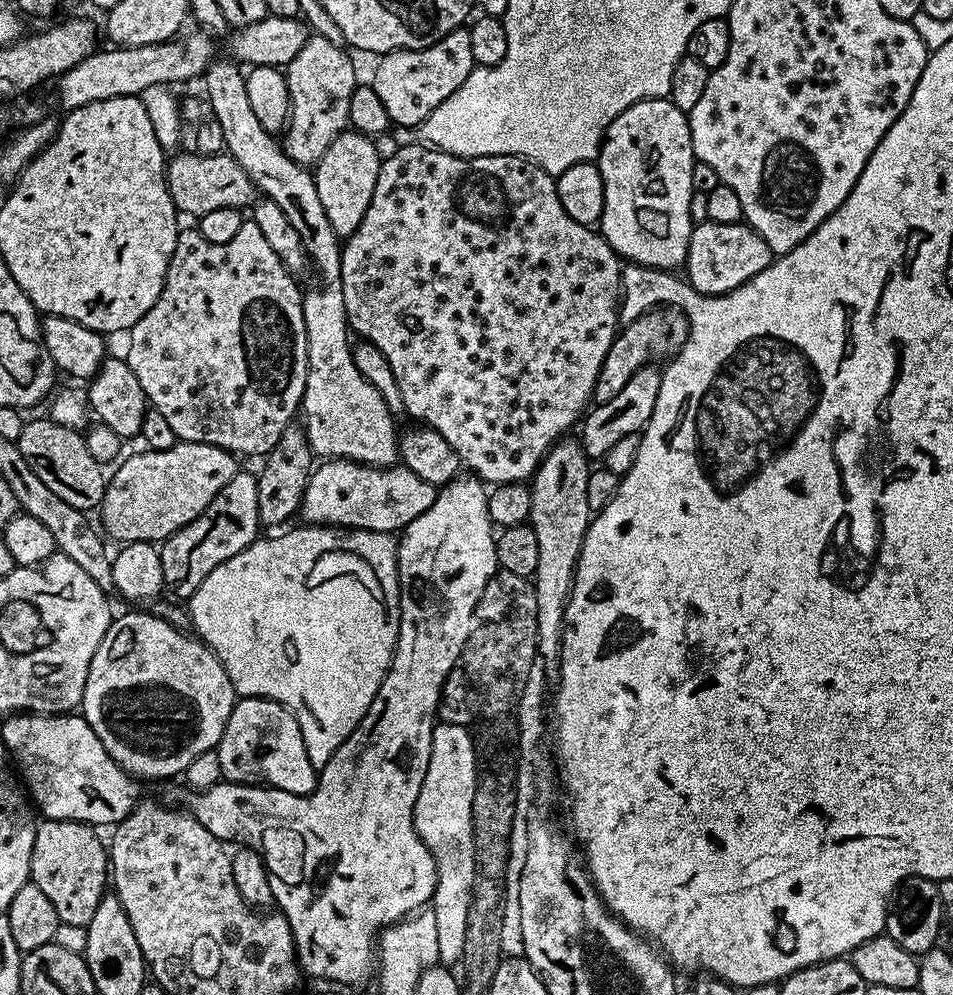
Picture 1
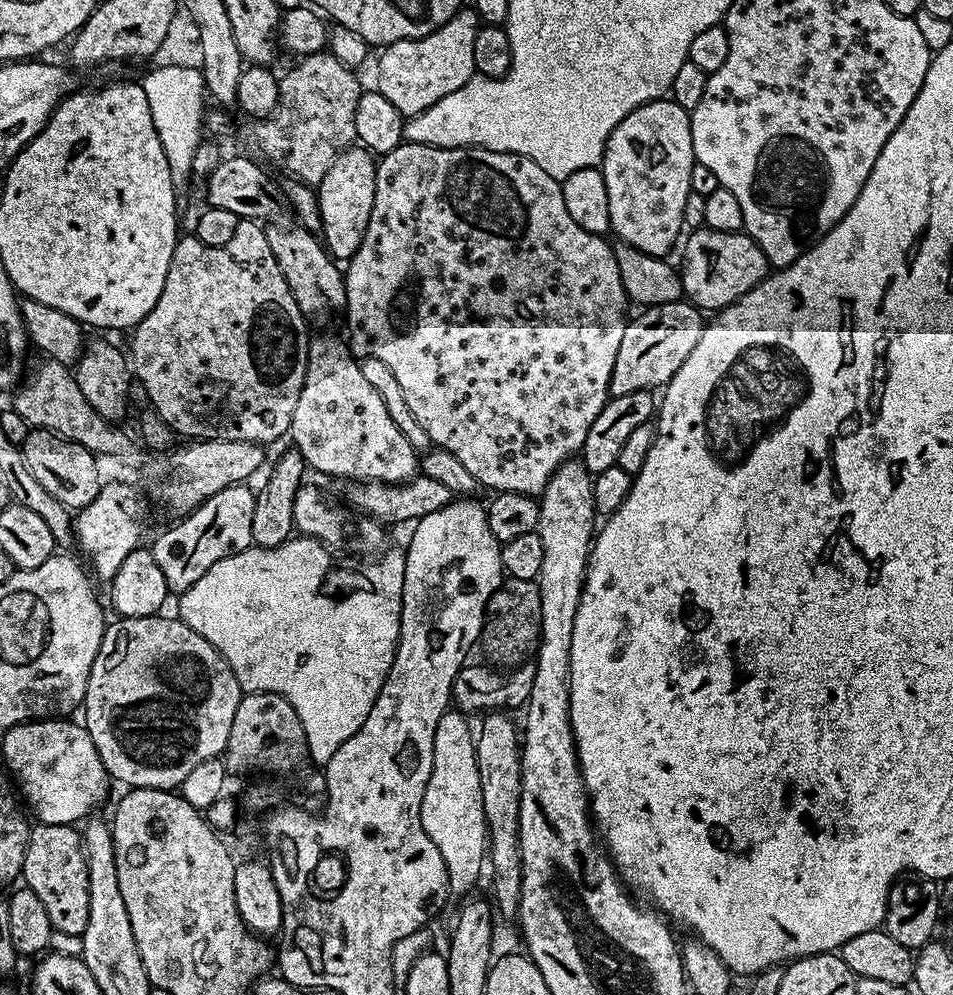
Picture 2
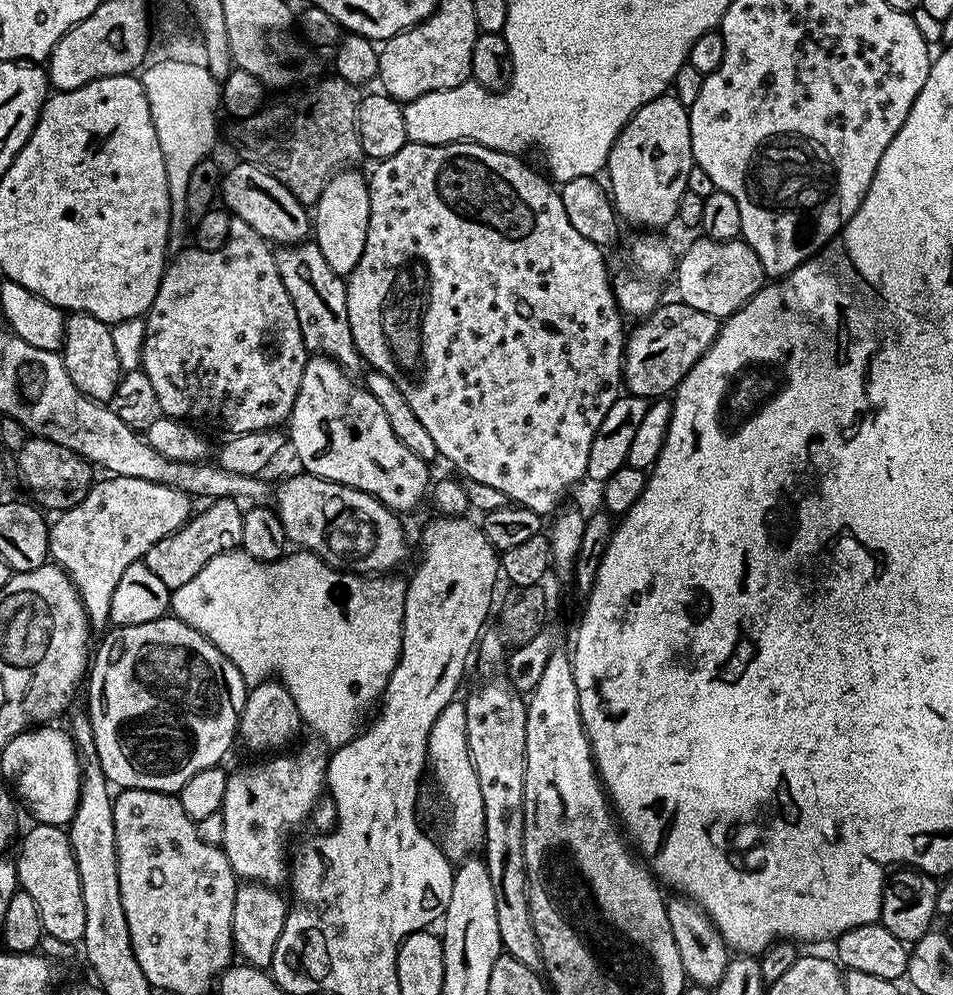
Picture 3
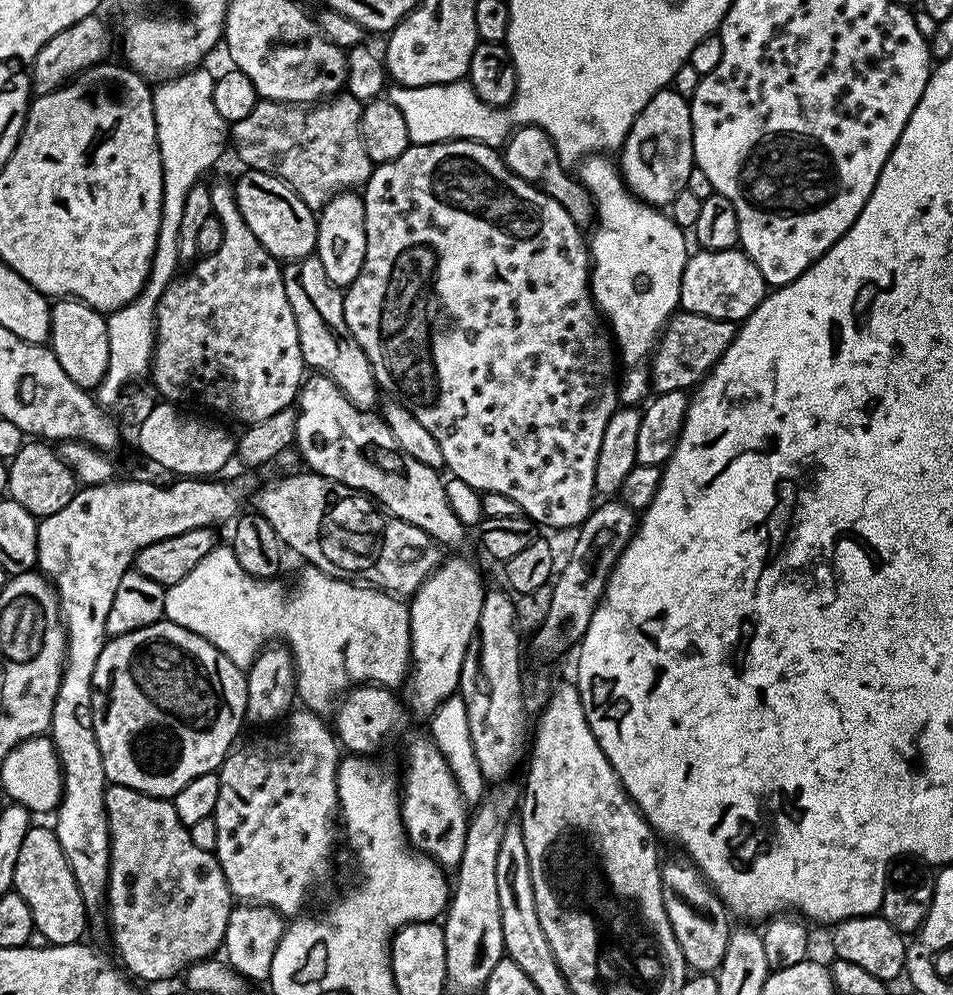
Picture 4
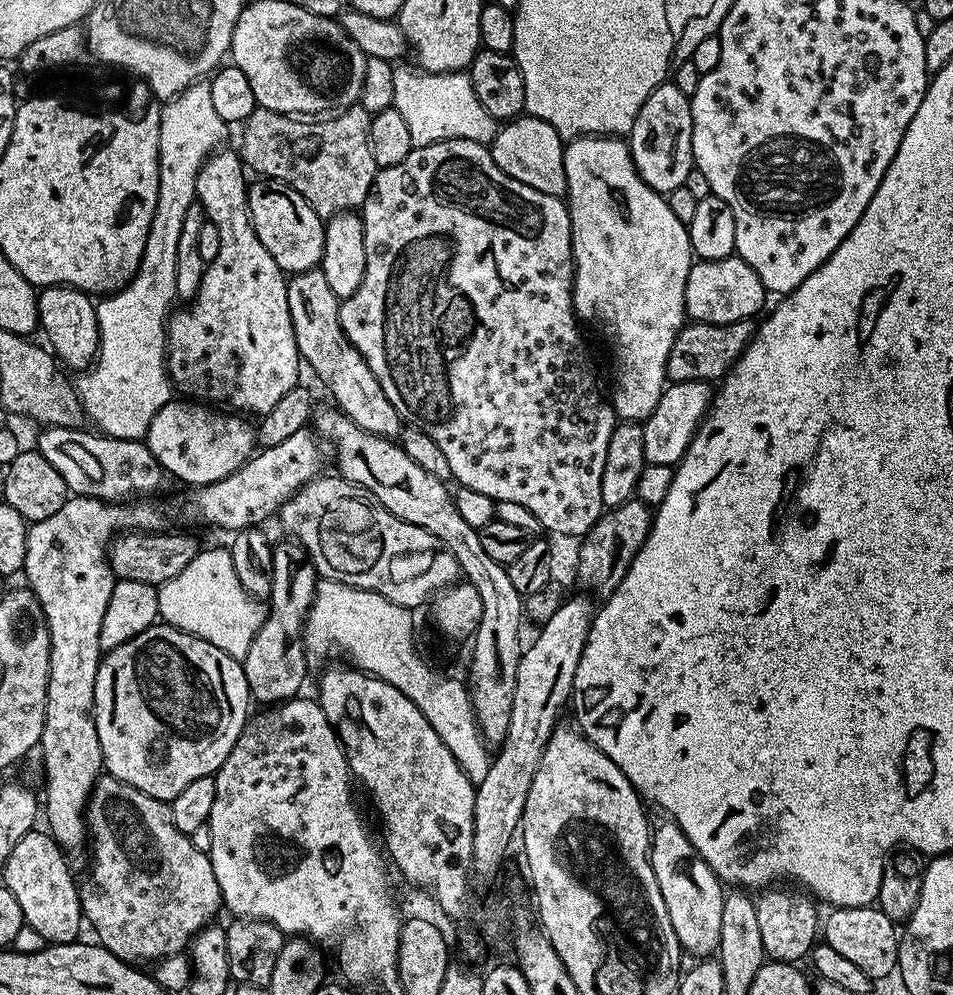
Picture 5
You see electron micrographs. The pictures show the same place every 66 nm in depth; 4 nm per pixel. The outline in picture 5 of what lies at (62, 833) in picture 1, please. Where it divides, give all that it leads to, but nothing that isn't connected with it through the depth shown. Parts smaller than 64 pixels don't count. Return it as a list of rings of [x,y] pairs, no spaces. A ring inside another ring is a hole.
[[[44,830],[28,832],[18,841],[18,846],[14,846],[10,858],[6,858],[6,870],[2,873],[3,887],[8,888],[18,901],[18,906],[22,906],[25,925],[42,934],[48,944],[74,944],[81,939],[80,924],[85,923],[85,918],[80,908],[78,880],[77,877],[72,877],[71,870],[73,871],[64,849]]]

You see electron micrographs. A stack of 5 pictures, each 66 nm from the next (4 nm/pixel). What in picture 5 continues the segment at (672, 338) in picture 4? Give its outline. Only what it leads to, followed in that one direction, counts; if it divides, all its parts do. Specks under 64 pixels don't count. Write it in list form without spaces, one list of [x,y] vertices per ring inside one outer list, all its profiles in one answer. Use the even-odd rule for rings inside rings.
[[[739,320],[733,324],[685,323],[674,338],[674,346],[670,346],[668,359],[668,380],[678,382],[720,382],[732,371],[736,359],[748,348],[756,333],[757,325],[752,320]]]

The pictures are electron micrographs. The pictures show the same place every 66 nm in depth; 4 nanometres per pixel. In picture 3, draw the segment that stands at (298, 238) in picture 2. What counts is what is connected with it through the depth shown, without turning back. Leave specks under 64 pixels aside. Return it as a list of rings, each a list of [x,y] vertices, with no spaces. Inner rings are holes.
[[[314,242],[285,244],[277,247],[275,253],[282,286],[286,286],[286,294],[290,294],[290,302],[294,302],[294,314],[298,314],[298,326],[302,330],[305,348],[309,353],[329,356],[345,370],[361,367],[360,352],[350,334],[345,277],[330,270],[326,257]]]

